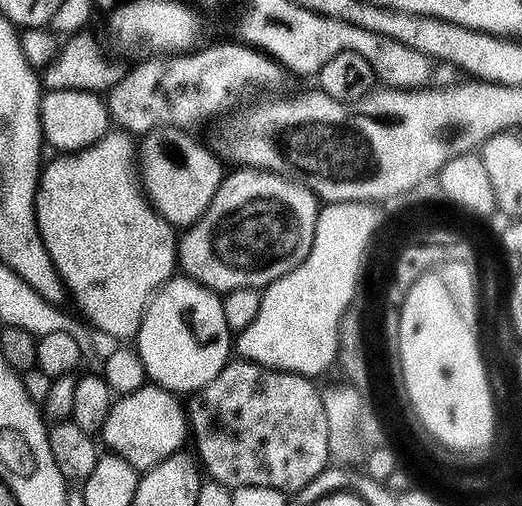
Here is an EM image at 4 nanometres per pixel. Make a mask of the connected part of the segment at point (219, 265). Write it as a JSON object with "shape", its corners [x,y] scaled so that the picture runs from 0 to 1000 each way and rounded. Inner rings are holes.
{"shape":[[[460,330],[444,340],[431,348],[418,377],[410,377],[395,417],[351,455],[341,476],[343,530],[381,563],[423,583],[464,567],[498,571],[575,524],[598,486],[609,419],[605,383],[573,358],[511,342],[506,334]]]}

